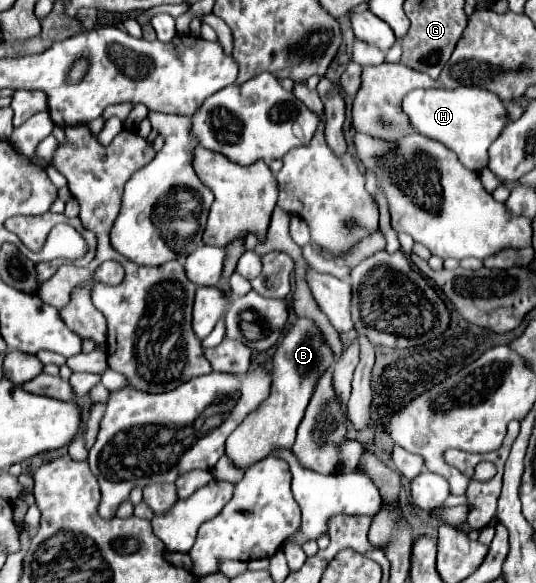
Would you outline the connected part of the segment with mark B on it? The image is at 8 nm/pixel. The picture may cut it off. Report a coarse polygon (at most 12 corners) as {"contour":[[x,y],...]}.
{"contour":[[297,317],[275,349],[269,397],[227,439],[245,469],[293,447],[335,355]]}

